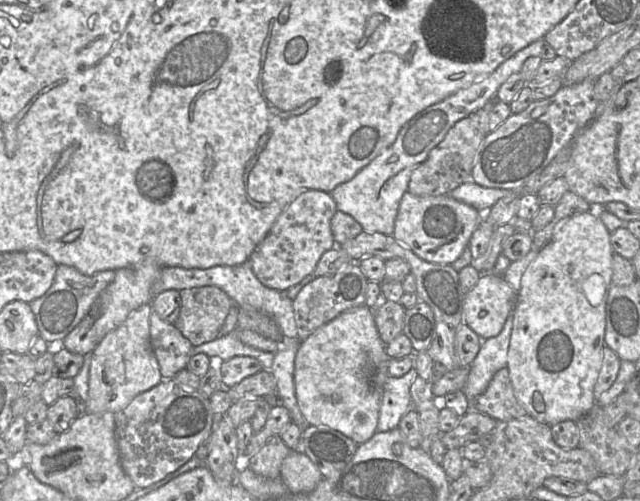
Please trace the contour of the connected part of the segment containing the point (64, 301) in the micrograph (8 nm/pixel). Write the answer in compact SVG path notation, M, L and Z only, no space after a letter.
M58 265L53 284L48 291L29 303L40 337L48 343L63 340L81 322L95 299L114 277L115 270L102 270L88 276L72 266Z

